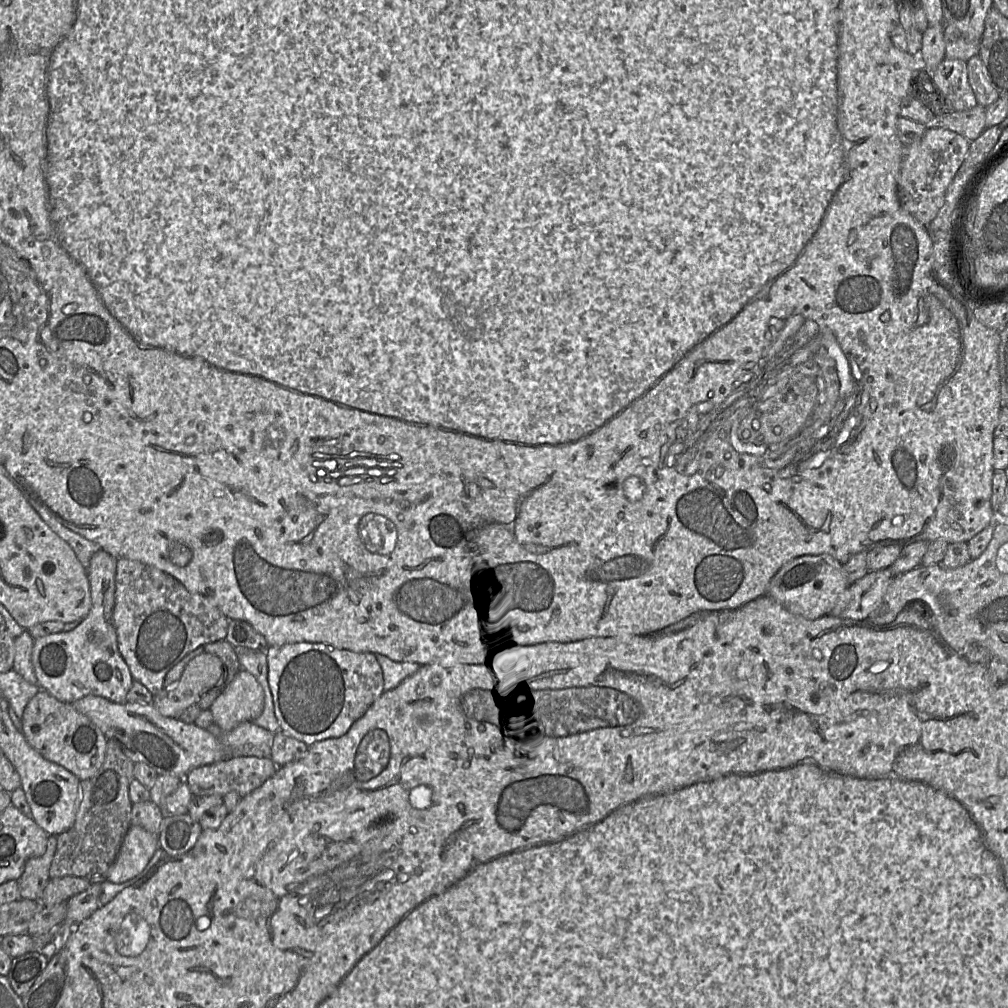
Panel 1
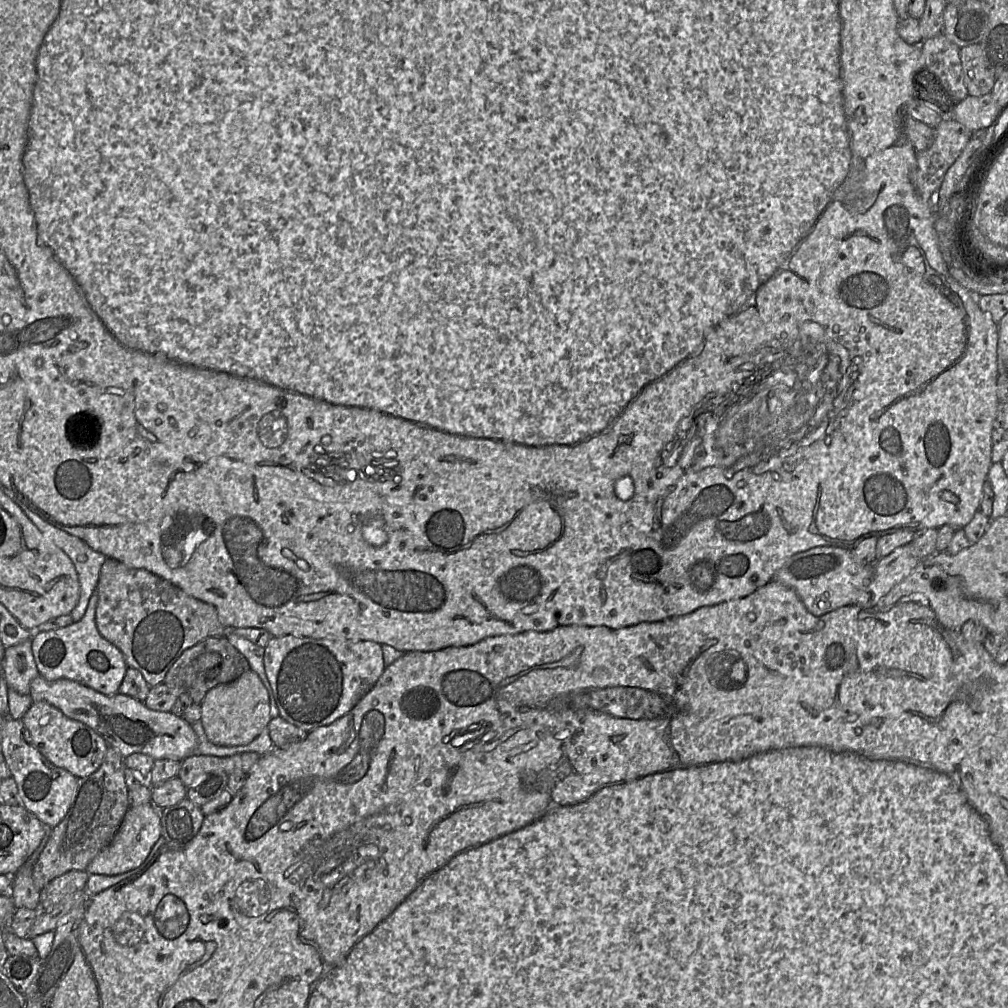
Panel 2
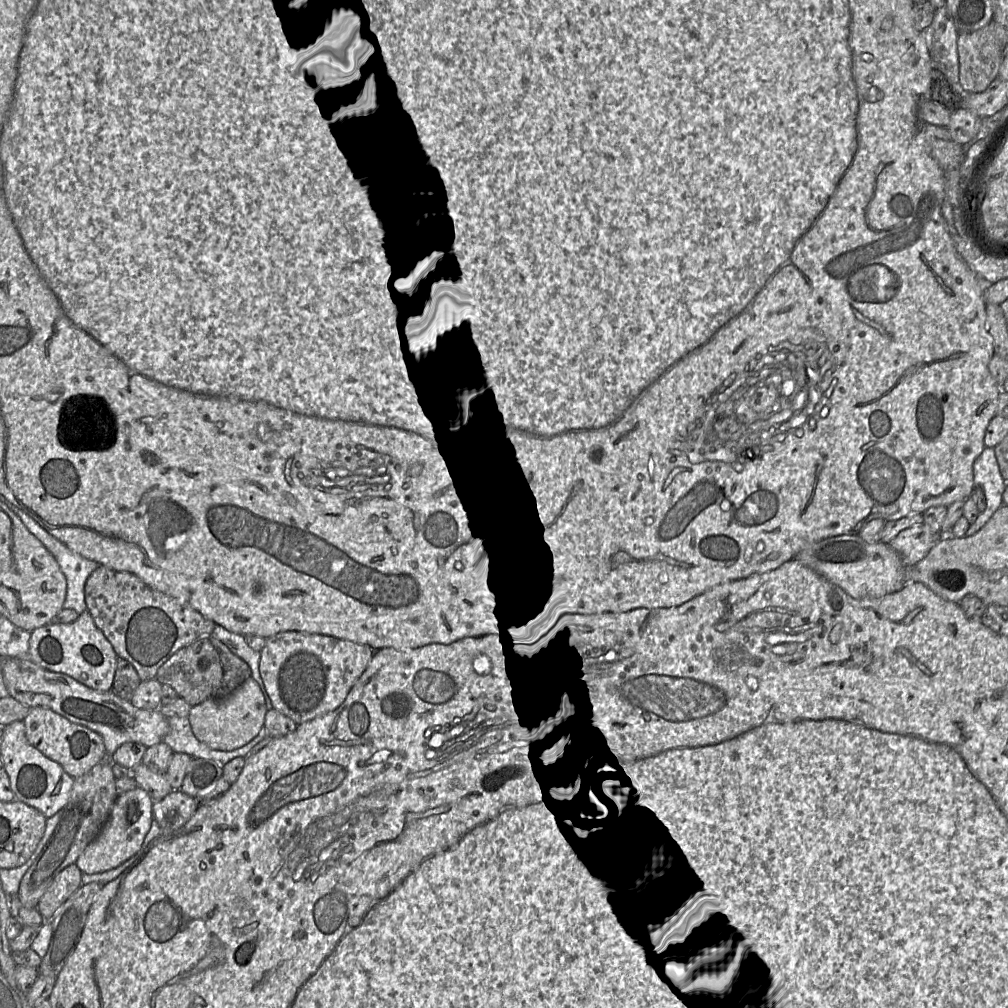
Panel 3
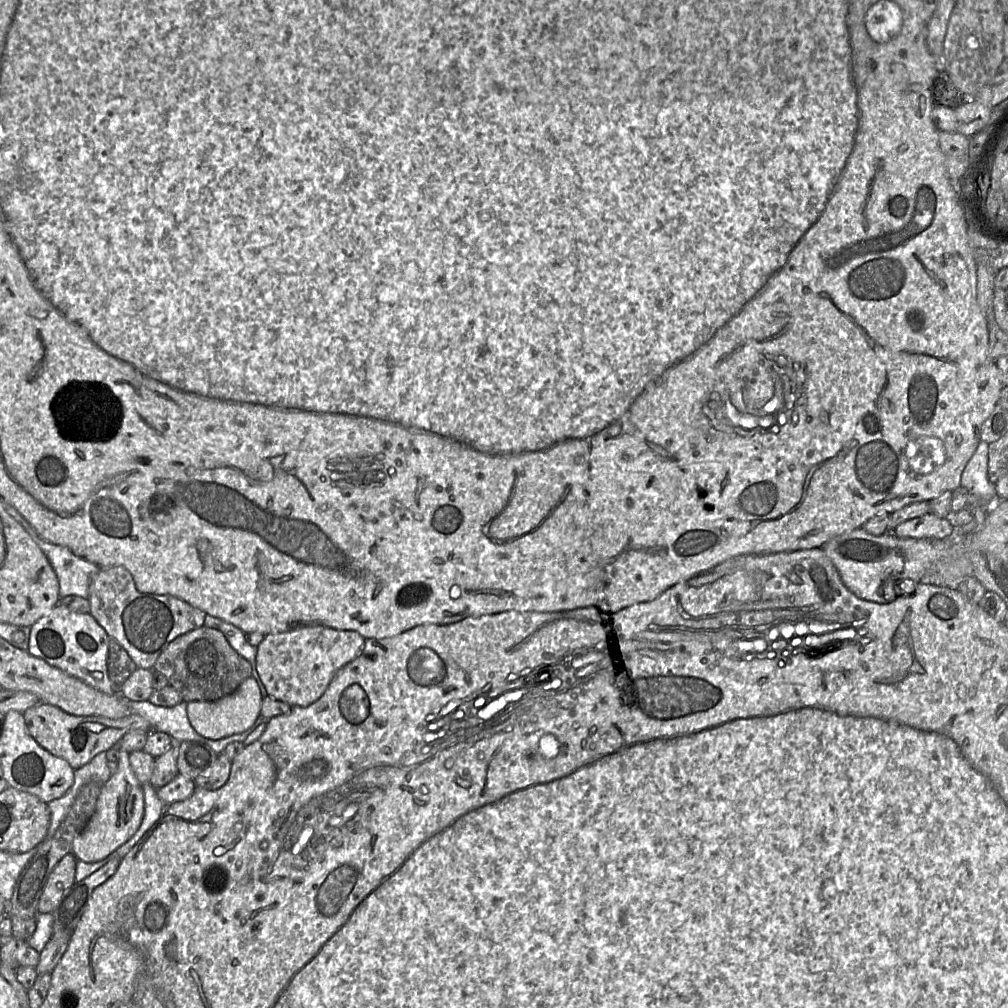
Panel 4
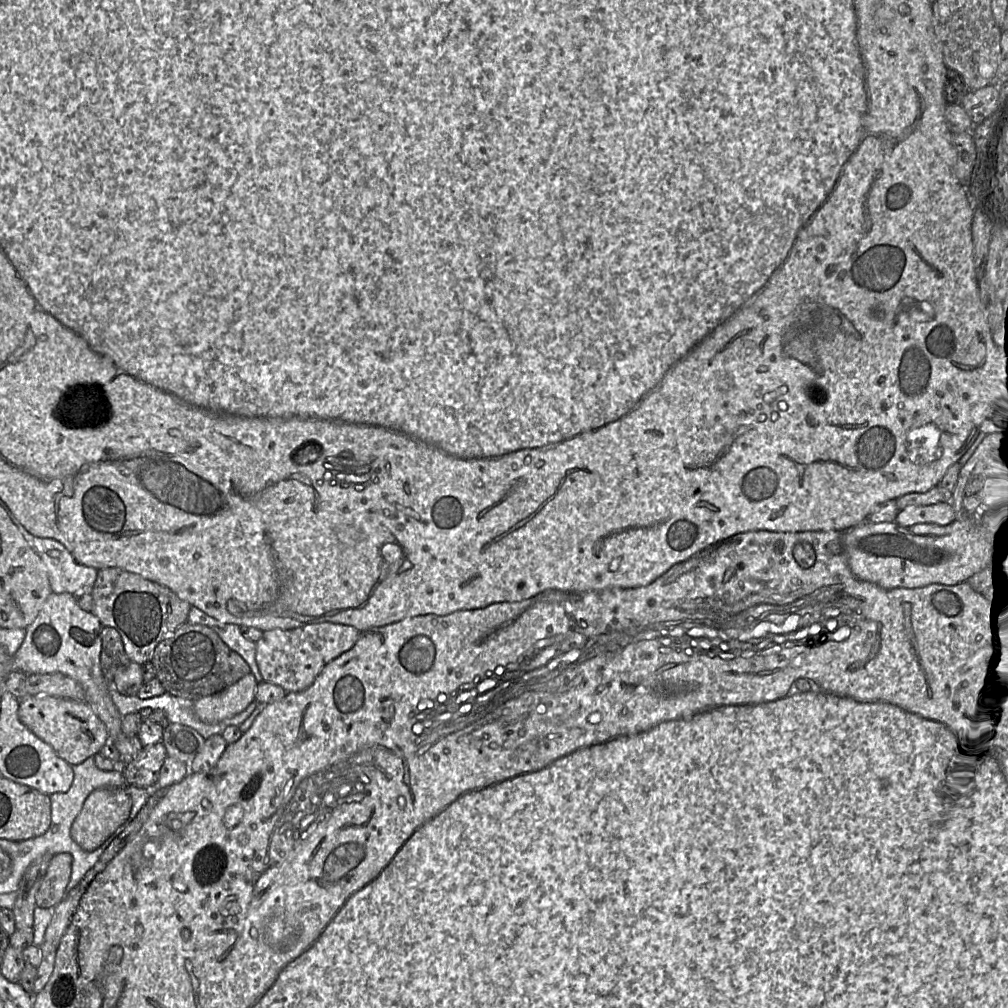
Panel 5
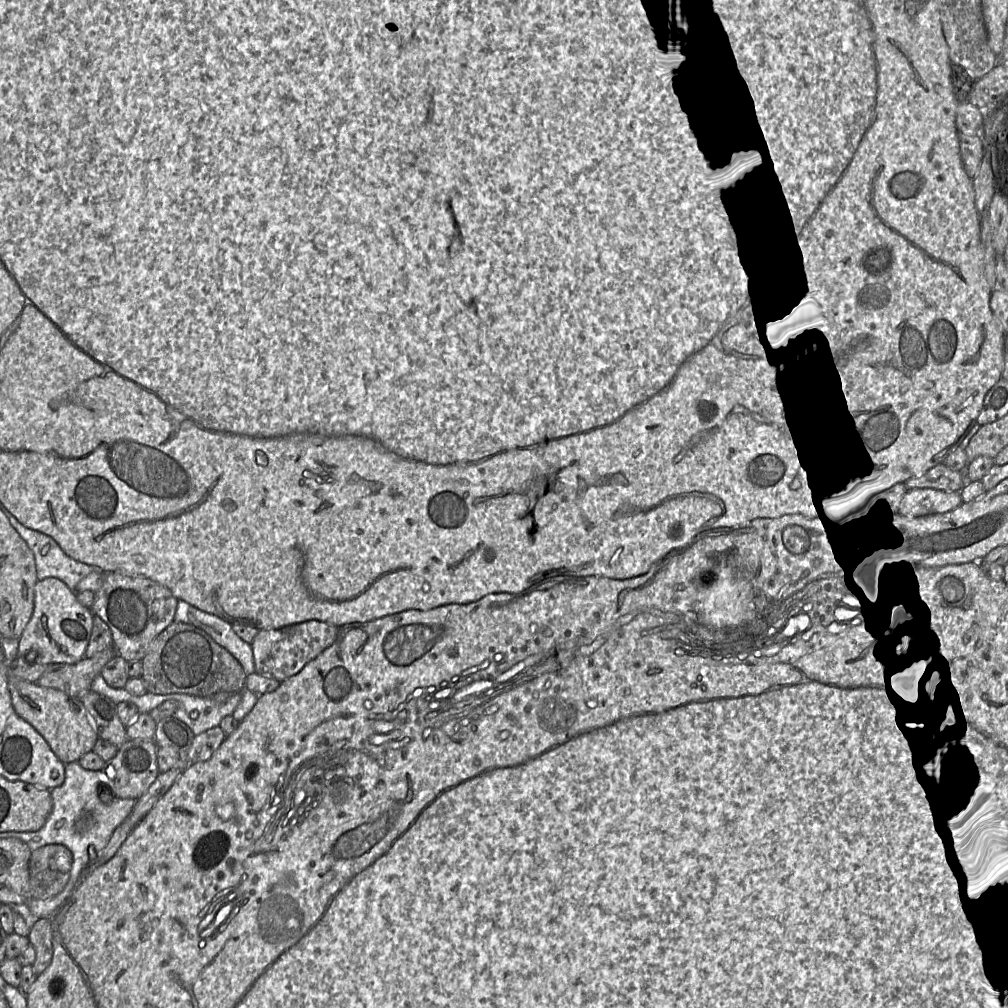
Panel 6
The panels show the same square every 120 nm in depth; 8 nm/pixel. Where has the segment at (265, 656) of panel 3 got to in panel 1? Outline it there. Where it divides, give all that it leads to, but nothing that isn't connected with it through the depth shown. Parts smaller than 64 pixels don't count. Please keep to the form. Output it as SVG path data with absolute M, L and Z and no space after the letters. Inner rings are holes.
M296 642L268 647L266 656L280 730L308 746L346 734L384 692L383 672L373 653Z

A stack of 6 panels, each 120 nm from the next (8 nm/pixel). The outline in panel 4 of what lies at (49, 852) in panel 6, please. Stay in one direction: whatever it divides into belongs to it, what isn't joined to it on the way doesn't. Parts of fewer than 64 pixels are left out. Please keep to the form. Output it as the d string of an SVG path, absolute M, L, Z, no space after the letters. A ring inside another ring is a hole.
M65 855L51 872L38 902L38 913L52 913L60 904L63 894L75 883L76 858Z

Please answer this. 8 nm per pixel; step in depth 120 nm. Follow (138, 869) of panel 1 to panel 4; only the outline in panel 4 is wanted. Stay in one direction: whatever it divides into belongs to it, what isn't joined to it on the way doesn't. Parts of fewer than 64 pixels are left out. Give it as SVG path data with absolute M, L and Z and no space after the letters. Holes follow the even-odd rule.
M120 748L118 753L117 771L102 785L93 815L73 840L72 854L77 860L94 863L107 858L126 843L141 825L144 815L142 784L131 768L129 753Z

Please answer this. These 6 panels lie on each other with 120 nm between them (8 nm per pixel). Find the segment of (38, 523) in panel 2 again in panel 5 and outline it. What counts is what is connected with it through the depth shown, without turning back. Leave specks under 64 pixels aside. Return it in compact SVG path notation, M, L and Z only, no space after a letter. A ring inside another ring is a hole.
M8 506L2 508L18 528L28 544L44 563L53 593L91 594L98 570L79 564L57 540L30 534L12 514Z

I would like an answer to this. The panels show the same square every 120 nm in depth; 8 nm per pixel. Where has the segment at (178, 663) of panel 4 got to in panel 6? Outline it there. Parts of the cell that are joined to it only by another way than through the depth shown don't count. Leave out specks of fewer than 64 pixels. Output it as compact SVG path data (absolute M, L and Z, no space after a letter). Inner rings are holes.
M173 622L152 641L141 663L141 679L147 693L158 695L212 697L220 692L238 693L245 687L247 677L239 661L228 650L202 629L181 622Z

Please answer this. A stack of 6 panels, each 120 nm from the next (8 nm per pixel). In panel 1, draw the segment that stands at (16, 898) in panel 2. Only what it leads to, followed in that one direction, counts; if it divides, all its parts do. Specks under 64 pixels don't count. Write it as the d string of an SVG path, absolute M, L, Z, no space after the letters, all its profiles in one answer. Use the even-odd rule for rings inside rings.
M49 835L47 847L42 856L30 858L17 880L21 898L39 901L48 881L49 869L56 852L57 835Z

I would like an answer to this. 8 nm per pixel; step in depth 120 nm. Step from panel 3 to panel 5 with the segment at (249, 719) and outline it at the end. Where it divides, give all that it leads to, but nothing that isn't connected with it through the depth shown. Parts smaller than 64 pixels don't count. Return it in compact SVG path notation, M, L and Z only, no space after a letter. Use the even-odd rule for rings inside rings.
M249 673L235 685L220 693L206 696L194 702L193 711L207 724L217 724L244 711L255 701L258 681Z

